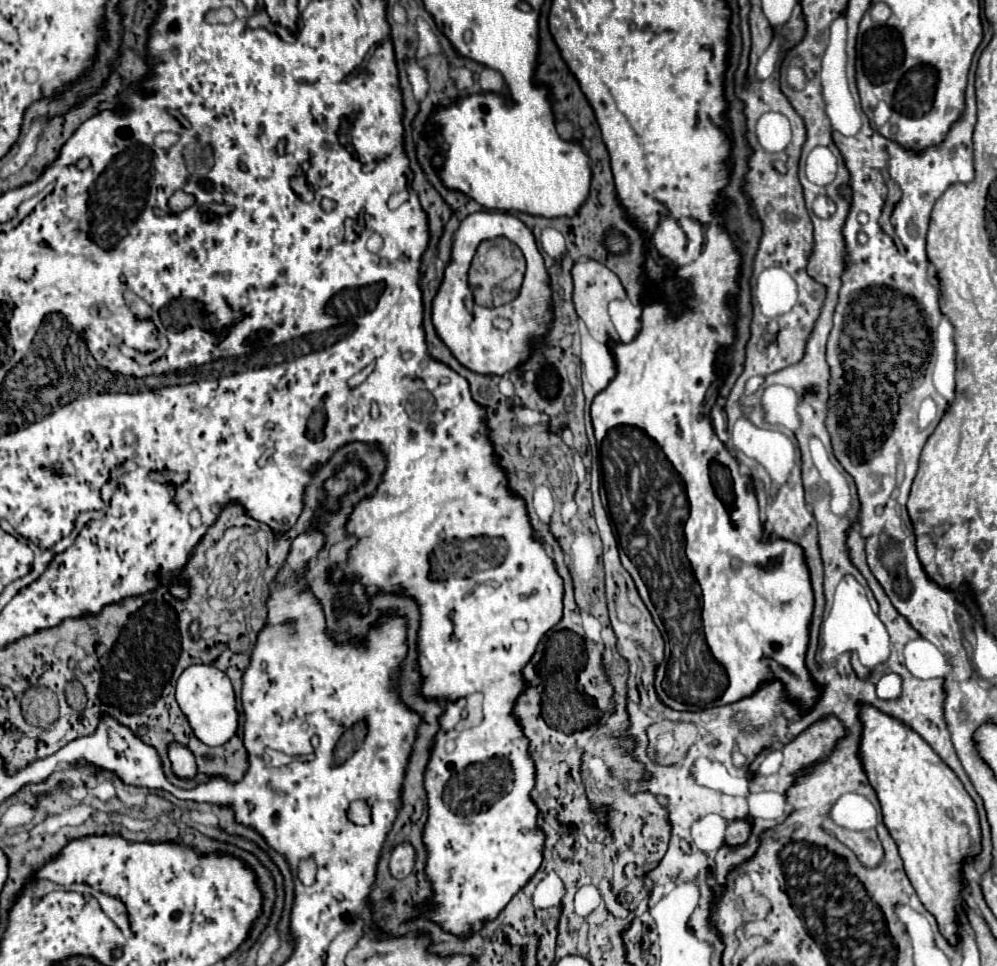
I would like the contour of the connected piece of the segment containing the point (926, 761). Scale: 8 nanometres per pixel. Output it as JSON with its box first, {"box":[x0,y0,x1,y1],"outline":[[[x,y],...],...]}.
{"box":[859,703,981,943],"outline":[[[859,703],[859,719],[863,725],[859,759],[879,797],[883,823],[897,843],[905,873],[921,903],[935,915],[943,935],[951,943],[957,943],[955,907],[961,903],[959,869],[963,859],[971,859],[981,849],[975,803],[957,775],[911,727],[867,703]]]}

